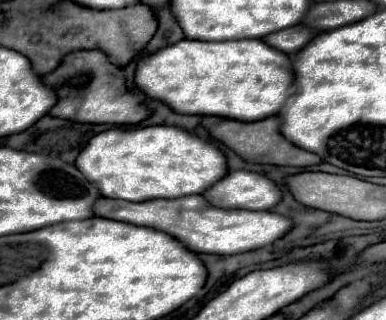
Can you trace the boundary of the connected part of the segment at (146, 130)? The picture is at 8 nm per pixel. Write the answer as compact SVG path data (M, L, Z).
M155 125L135 129L109 129L95 135L79 153L75 165L103 193L125 201L155 197L183 197L205 193L227 175L227 159L209 139L201 139L181 127Z

